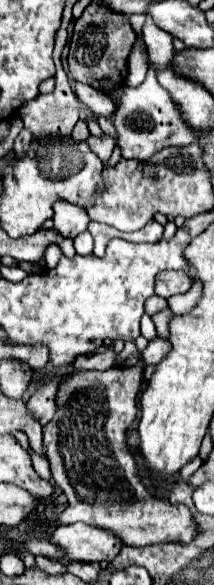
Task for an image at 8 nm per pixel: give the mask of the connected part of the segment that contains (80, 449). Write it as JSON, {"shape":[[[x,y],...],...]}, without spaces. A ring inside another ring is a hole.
{"shape":[[[142,358],[136,366],[112,366],[104,372],[98,370],[76,370],[58,388],[54,420],[44,426],[44,448],[50,462],[52,478],[56,486],[66,494],[68,508],[60,514],[58,524],[84,522],[96,526],[120,538],[128,546],[150,546],[158,542],[190,542],[196,534],[196,526],[190,510],[184,504],[172,506],[168,500],[152,498],[140,478],[134,458],[126,450],[126,430],[138,416],[138,394],[144,386],[144,364]]]}

